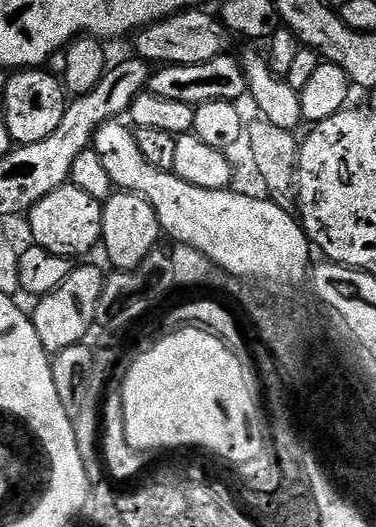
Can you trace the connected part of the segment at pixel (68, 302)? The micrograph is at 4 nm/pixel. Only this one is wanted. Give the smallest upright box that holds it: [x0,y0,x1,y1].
[32,264,104,355]

